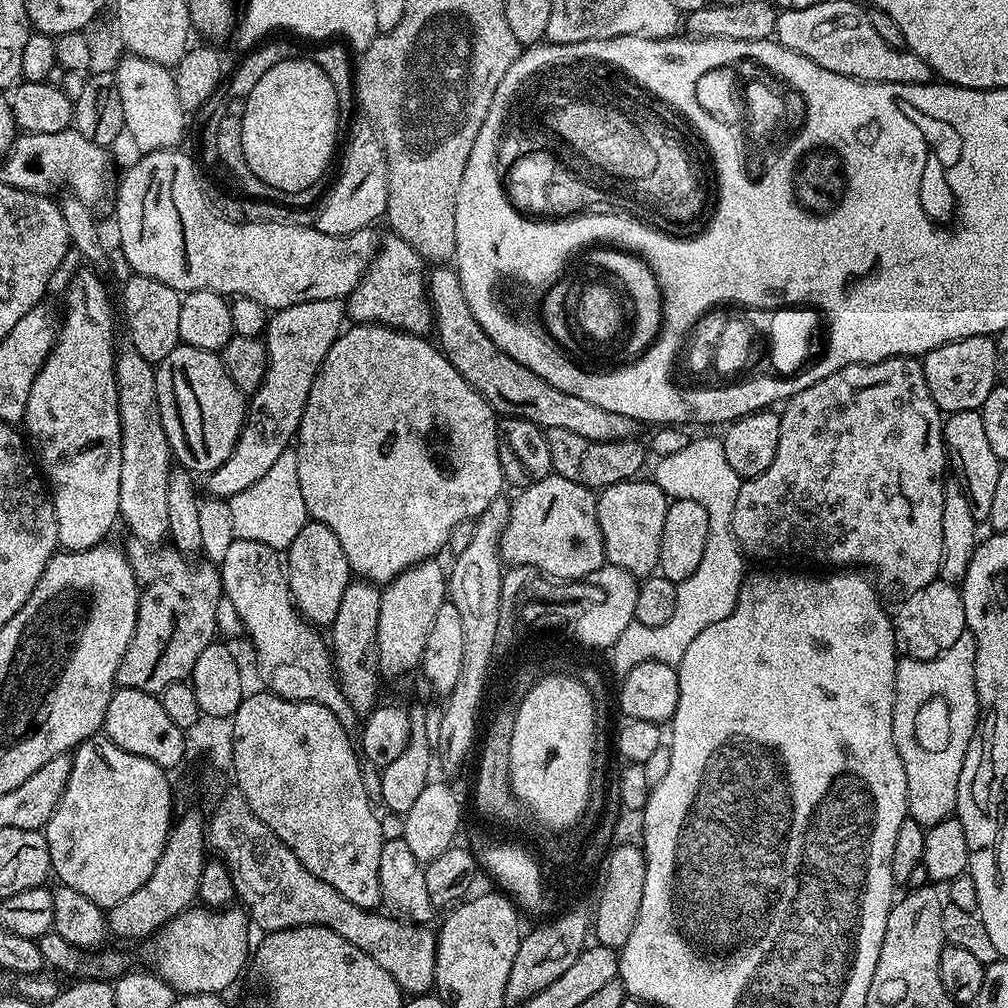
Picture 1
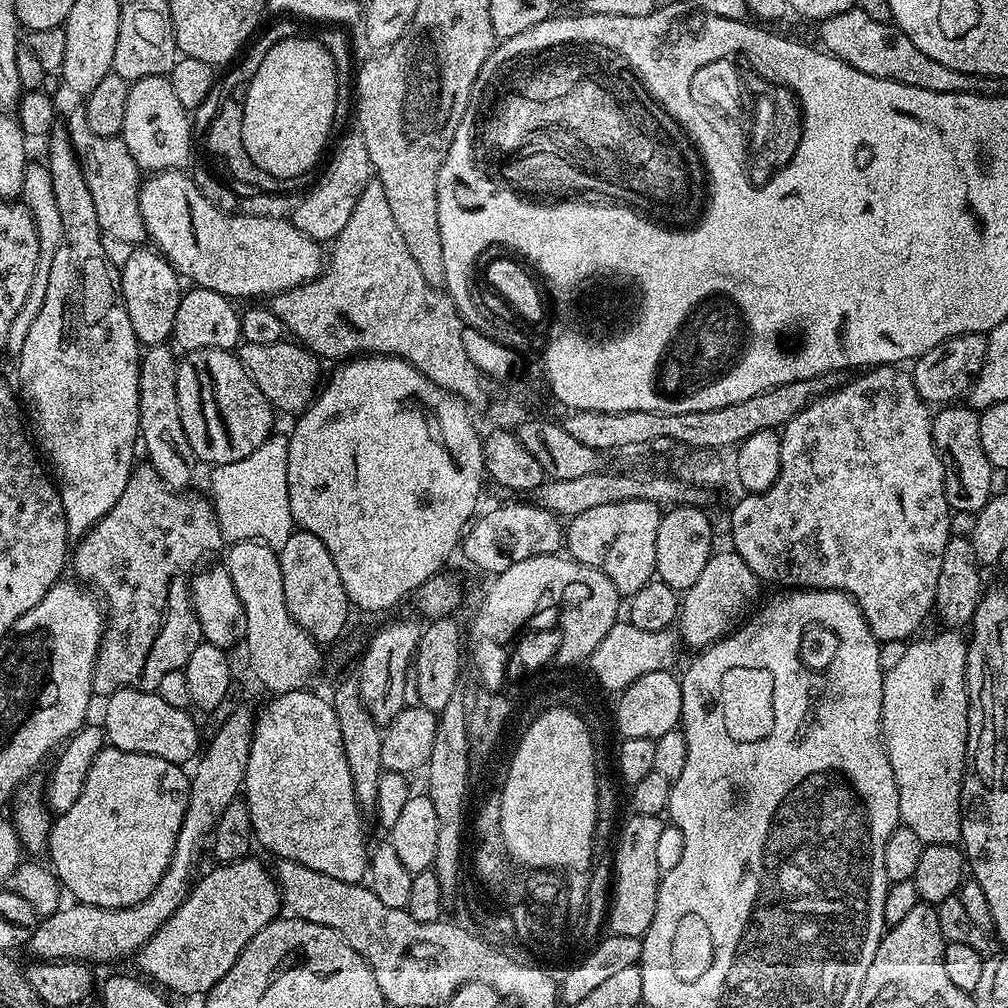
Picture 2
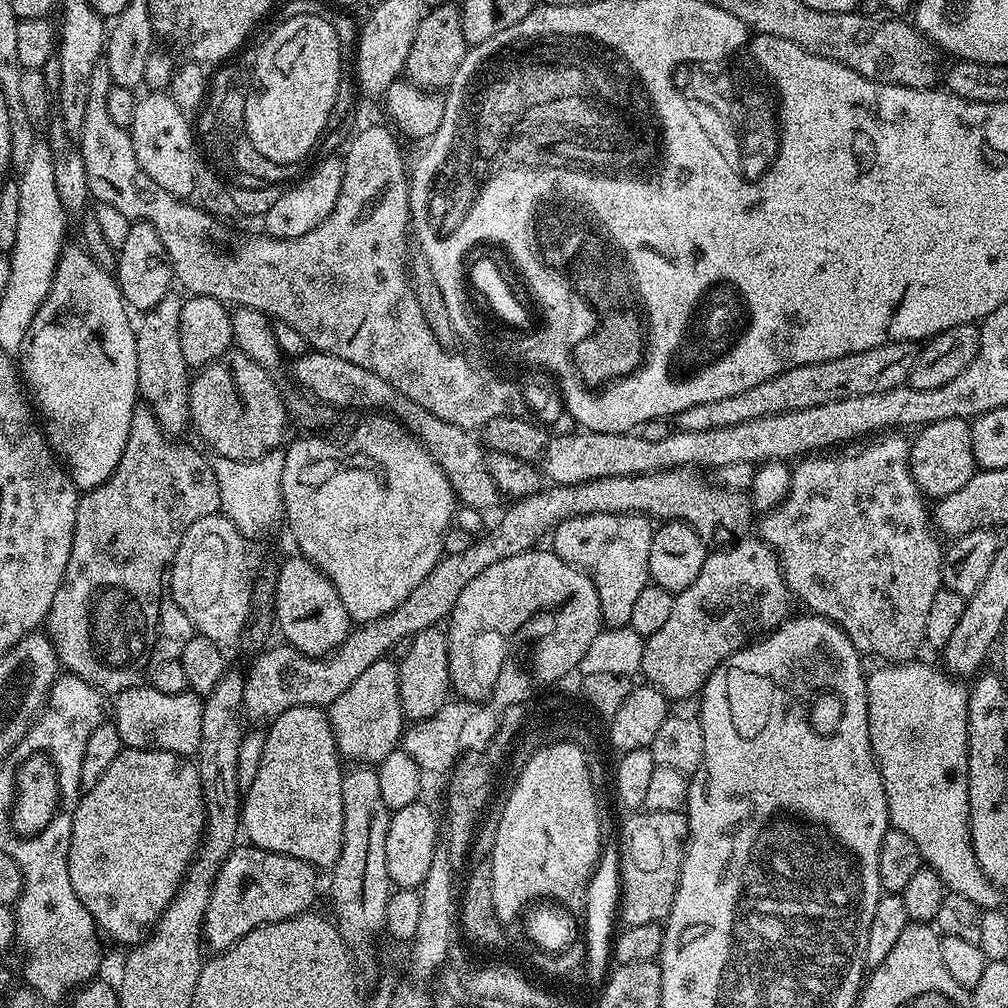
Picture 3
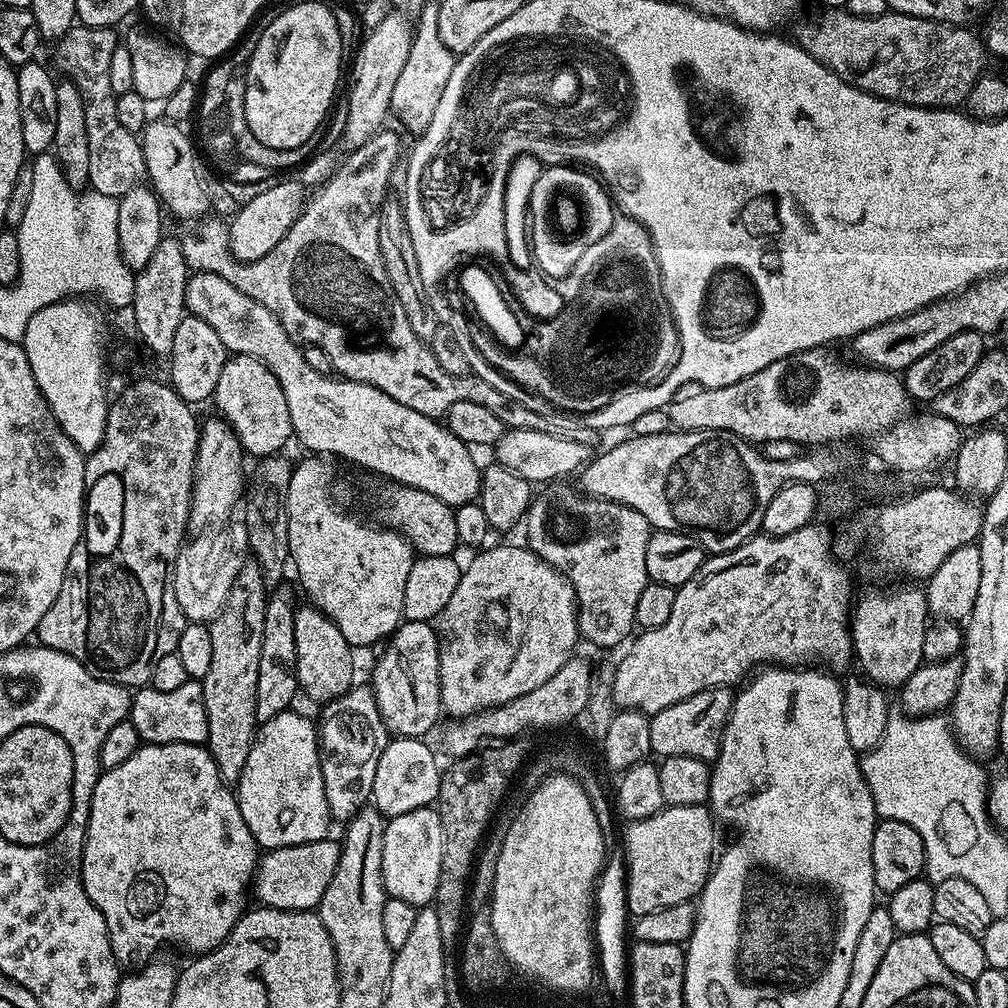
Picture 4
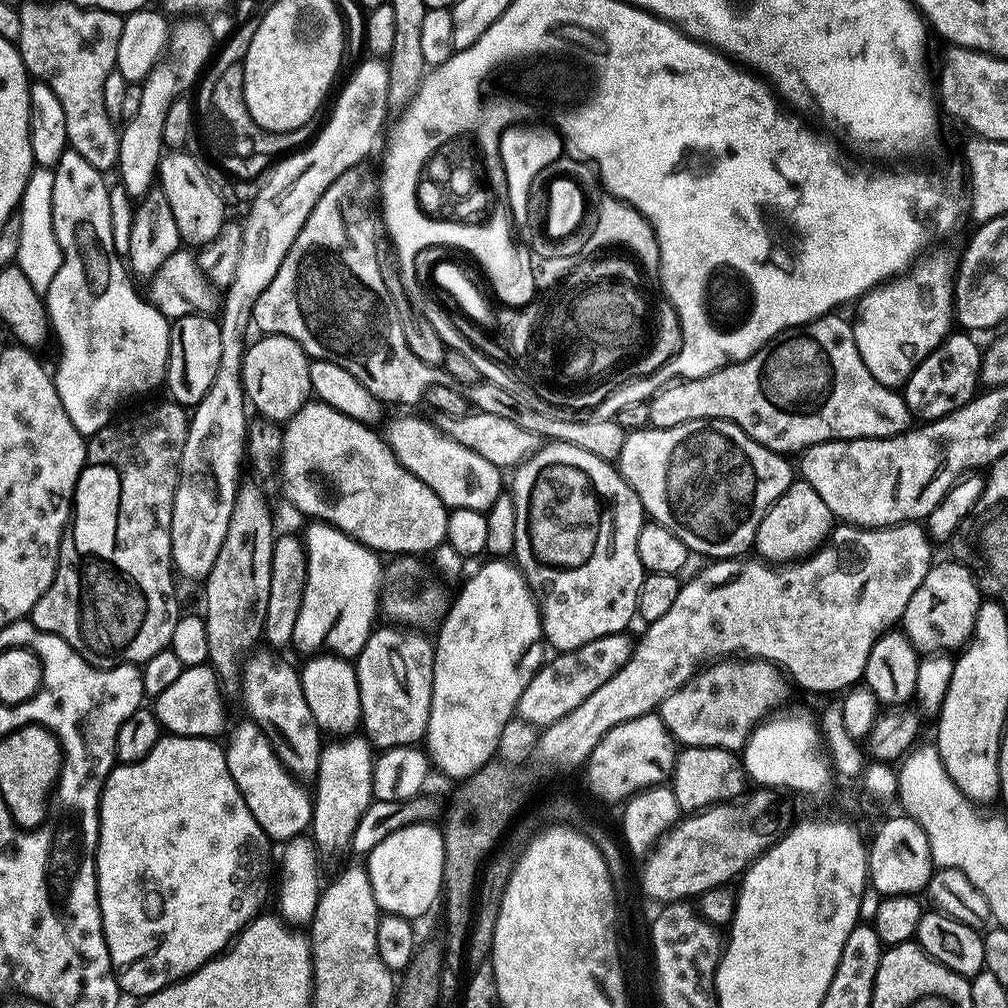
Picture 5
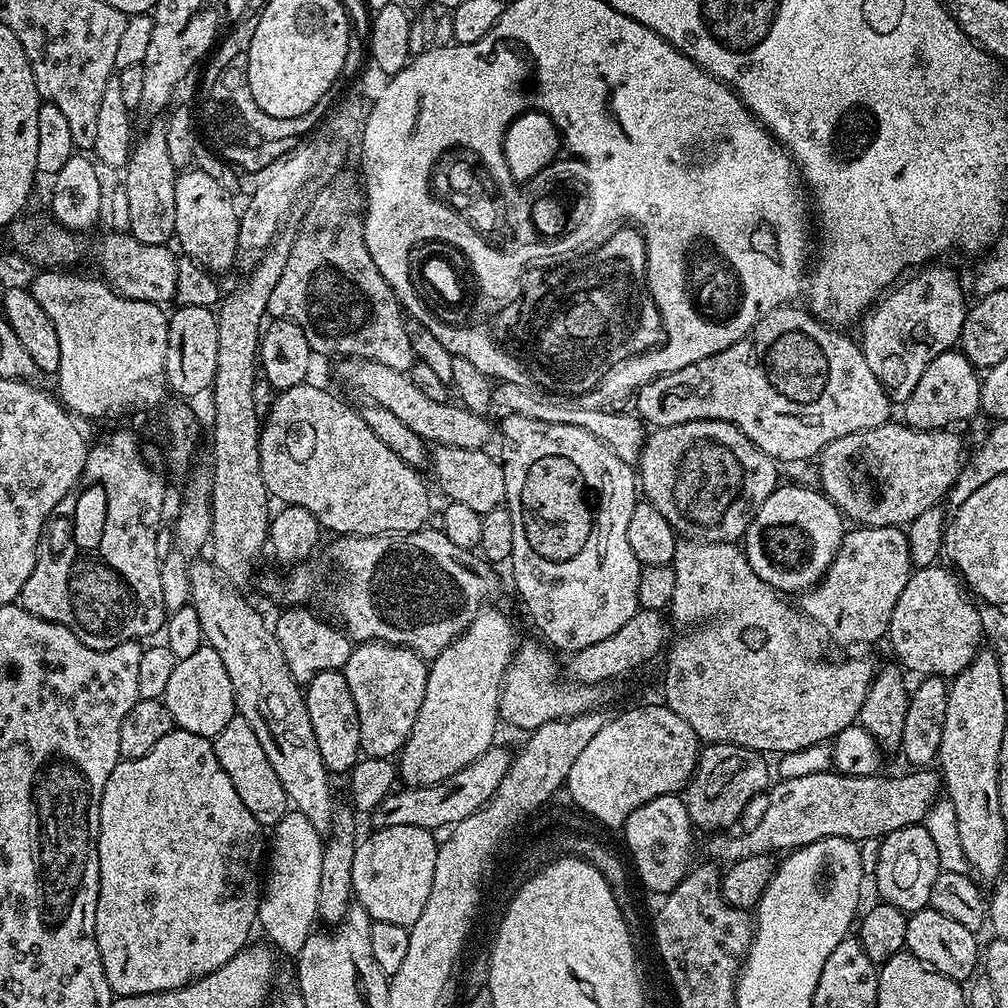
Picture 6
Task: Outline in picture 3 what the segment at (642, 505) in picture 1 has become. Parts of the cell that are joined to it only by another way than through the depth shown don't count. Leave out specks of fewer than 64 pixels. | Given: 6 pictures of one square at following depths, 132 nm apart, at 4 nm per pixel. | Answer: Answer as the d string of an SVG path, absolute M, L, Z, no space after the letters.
M611 512L575 516L559 524L551 533L551 551L580 568L594 582L594 590L598 590L600 619L609 628L628 625L634 601L650 582L648 567L653 531L653 521L643 514Z

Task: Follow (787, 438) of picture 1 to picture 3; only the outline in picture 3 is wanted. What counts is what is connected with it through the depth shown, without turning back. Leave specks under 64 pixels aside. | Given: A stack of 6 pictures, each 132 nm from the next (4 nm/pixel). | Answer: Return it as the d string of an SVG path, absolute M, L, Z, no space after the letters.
M888 430L883 434L873 435L855 446L845 447L843 450L832 450L827 454L808 454L795 461L790 478L790 490L788 496L776 508L763 513L758 520L758 536L765 544L772 547L780 560L780 569L784 575L784 581L797 601L805 604L809 613L824 616L833 620L839 628L854 642L854 646L865 657L877 656L880 662L903 662L913 659L921 647L925 647L926 641L926 617L930 611L930 605L934 594L940 589L940 575L944 565L945 549L940 548L941 537L934 531L934 520L930 515L930 508L922 495L919 486L914 482L912 471L908 468L909 437L896 430Z

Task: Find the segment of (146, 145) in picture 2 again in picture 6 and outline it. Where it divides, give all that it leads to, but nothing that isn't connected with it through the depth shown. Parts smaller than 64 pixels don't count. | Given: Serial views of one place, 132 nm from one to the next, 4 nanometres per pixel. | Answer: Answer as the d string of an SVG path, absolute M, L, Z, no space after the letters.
M193 166L177 175L174 186L175 243L180 243L179 251L183 255L189 256L213 274L221 274L220 272L236 264L240 212L235 202L200 167Z

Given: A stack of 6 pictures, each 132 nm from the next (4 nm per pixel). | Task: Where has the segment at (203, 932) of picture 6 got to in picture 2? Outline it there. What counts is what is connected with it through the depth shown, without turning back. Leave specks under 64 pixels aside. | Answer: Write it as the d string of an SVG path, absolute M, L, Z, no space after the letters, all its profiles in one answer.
M111 746L104 747L98 758L94 758L78 802L53 819L48 835L46 856L52 859L50 867L73 901L103 908L129 908L150 898L162 874L166 874L166 866L174 854L174 842L178 842L178 832L182 830L192 789L189 773L184 771L181 765L166 762L166 758L134 754Z

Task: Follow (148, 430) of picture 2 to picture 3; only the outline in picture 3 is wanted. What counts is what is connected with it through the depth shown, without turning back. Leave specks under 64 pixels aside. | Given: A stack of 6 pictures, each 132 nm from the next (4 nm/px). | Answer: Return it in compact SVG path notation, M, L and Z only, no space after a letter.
M169 294L158 302L158 306L139 317L136 328L136 349L138 350L138 393L139 399L158 418L158 426L176 438L179 432L189 431L188 385L190 369L186 358L182 358L182 306L184 300Z

